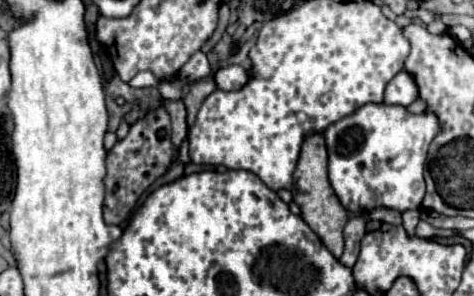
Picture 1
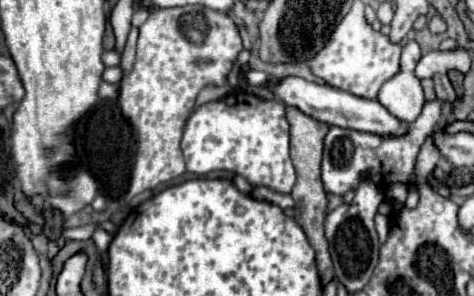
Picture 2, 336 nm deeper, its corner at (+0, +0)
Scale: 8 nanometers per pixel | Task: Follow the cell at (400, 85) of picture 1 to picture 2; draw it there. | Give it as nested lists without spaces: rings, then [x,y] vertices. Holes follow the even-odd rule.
[[[414,41],[406,43],[400,57],[400,71],[392,79],[388,79],[378,93],[378,101],[390,113],[394,113],[394,117],[406,123],[414,121],[420,115],[422,105],[426,101],[420,79],[414,75],[414,69],[420,57],[422,55],[420,55],[418,43]]]

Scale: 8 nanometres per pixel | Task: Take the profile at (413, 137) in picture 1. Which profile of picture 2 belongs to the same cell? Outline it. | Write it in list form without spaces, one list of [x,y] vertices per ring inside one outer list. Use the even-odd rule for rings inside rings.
[[[434,99],[426,101],[422,113],[416,121],[408,125],[408,131],[402,137],[378,137],[374,133],[358,133],[354,129],[342,129],[342,127],[330,127],[326,139],[324,139],[324,157],[322,157],[322,183],[326,193],[344,195],[350,189],[358,189],[360,181],[374,181],[382,189],[386,189],[392,183],[404,183],[408,185],[408,191],[418,189],[418,177],[416,177],[416,157],[420,153],[422,143],[430,137],[430,133],[436,129],[438,119],[442,117],[444,101]]]

